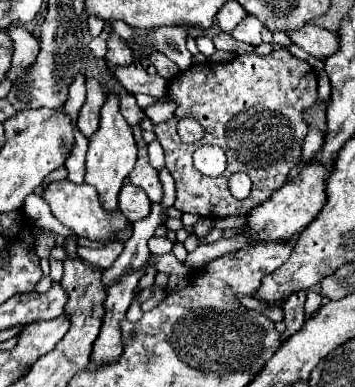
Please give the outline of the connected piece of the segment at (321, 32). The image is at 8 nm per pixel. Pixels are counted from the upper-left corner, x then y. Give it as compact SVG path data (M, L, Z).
M309 22L307 26L297 28L293 32L287 32L287 36L293 40L293 44L297 44L299 48L303 48L305 52L309 52L311 56L315 56L319 60L329 58L339 48L337 34L329 32L325 28L313 26L313 22Z

